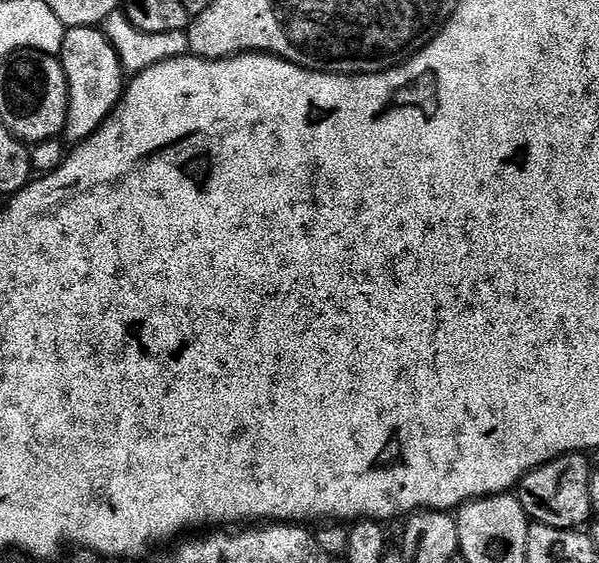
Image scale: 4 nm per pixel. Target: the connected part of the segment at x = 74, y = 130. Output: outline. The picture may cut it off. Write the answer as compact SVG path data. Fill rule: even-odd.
M75 26L65 31L59 55L69 81L69 107L64 137L76 144L90 138L112 115L123 93L123 67L121 57L113 46L113 39L104 29L95 26Z

